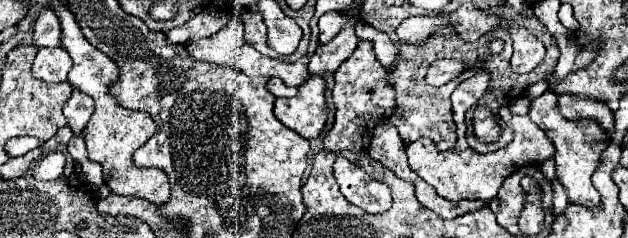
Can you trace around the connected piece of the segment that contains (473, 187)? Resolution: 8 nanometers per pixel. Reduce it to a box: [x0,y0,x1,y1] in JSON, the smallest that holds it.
[407,107,555,201]

